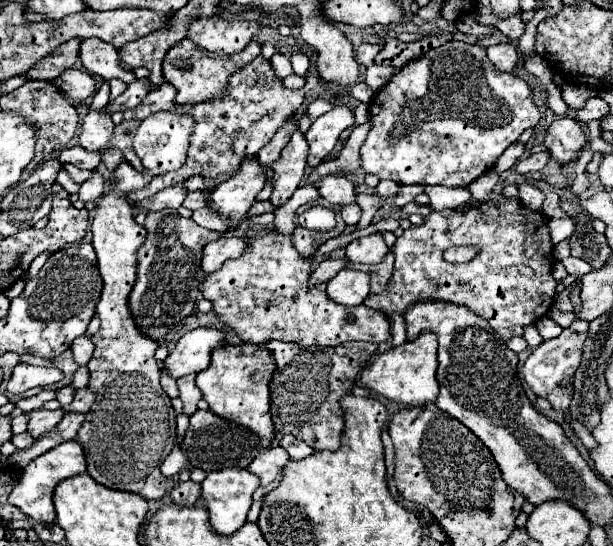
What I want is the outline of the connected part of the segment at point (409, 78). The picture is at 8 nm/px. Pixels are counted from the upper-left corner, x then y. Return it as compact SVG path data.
M447 42L439 48L431 48L429 52L425 52L419 58L409 60L379 92L375 92L375 96L369 102L369 120L371 120L371 130L367 134L365 144L361 146L361 168L365 170L365 174L373 174L379 180L393 180L397 184L439 184L439 186L469 186L475 178L479 178L481 174L485 174L487 170L493 168L495 160L505 152L505 148L513 142L517 142L519 134L527 128L535 128L539 122L541 114L537 110L537 106L533 104L533 96L531 96L531 88L525 80L517 78L515 74L503 74L499 72L499 88L495 88L495 92L491 92L491 88L487 88L487 54L483 46L477 44L467 44L467 42Z

